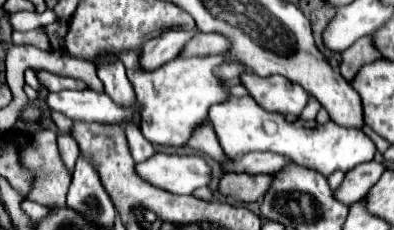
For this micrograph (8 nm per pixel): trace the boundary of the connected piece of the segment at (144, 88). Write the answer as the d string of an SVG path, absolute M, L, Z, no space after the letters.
M141 48L137 50L121 50L115 54L117 60L121 60L127 68L127 76L135 88L137 100L143 106L141 112L141 132L143 136L151 142L151 144L165 144L165 146L185 146L189 142L189 138L193 136L195 128L199 128L201 124L207 122L207 110L213 104L225 102L231 98L229 88L225 88L225 82L215 74L215 68L219 68L225 62L223 54L217 56L179 56L155 70L145 70L141 68Z

